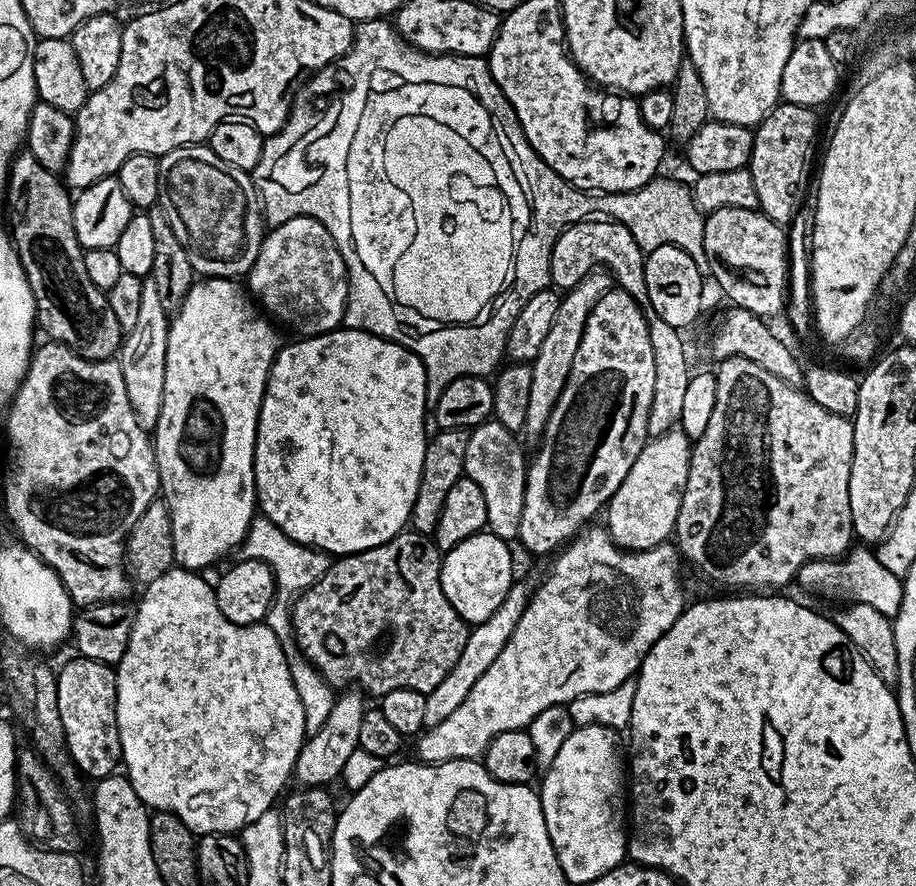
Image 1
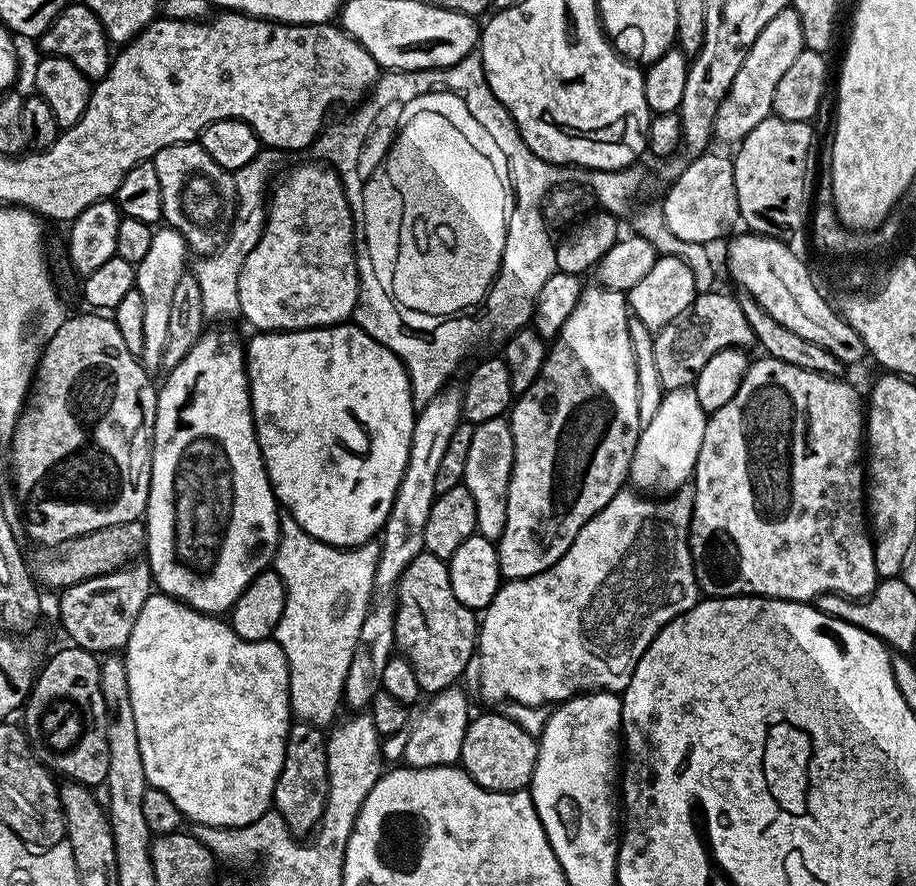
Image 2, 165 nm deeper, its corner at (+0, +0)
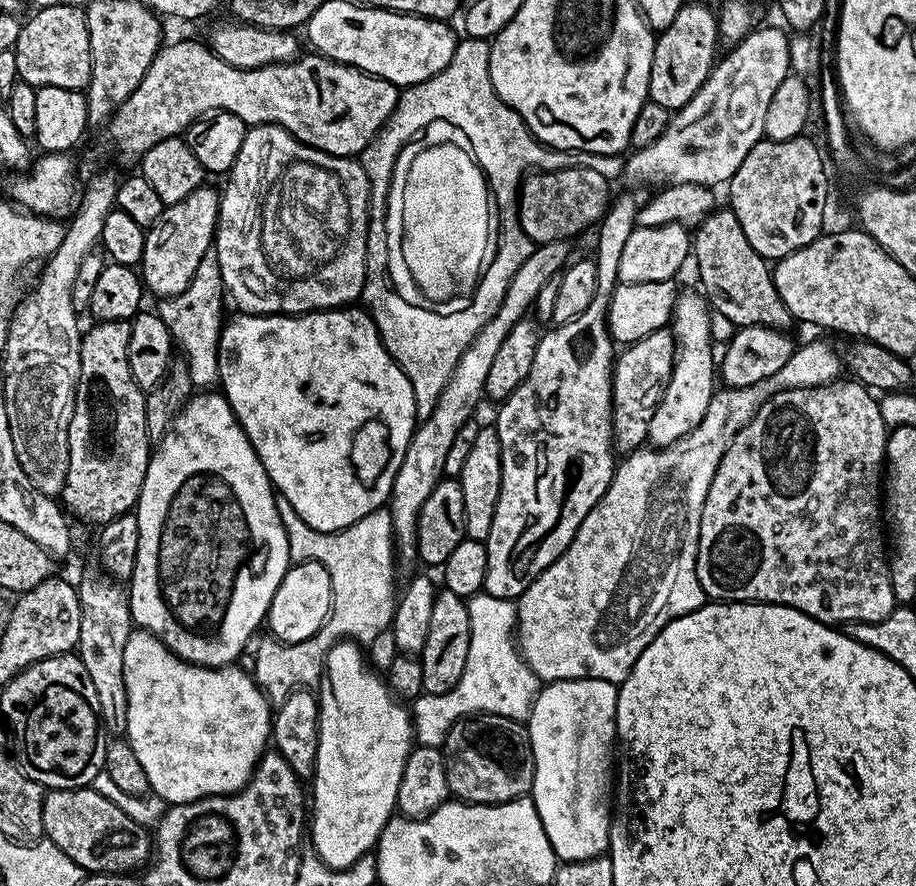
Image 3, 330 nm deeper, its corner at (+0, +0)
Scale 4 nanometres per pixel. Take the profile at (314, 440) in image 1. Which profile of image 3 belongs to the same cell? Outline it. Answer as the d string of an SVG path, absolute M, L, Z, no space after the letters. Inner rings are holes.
M333 308L327 312L306 312L303 314L273 314L270 316L261 316L259 314L240 314L237 320L229 319L224 327L220 330L220 378L219 387L222 389L222 395L230 402L230 406L234 410L234 414L238 418L238 422L242 426L242 430L246 434L246 438L254 446L254 450L258 454L258 458L262 462L262 466L266 470L269 480L272 481L273 489L279 495L286 498L286 502L290 502L290 506L294 506L294 510L298 510L298 514L309 524L314 530L319 532L340 532L343 528L348 528L354 522L358 522L362 518L366 518L366 514L370 514L375 508L383 508L389 503L392 487L394 486L394 478L398 474L398 470L402 466L402 458L406 458L406 450L412 441L412 434L417 427L416 407L414 406L414 390L410 386L410 382L406 378L406 374L394 362L394 358L384 348L382 338L378 334L376 324L367 311L352 312L356 310L345 310L344 308Z

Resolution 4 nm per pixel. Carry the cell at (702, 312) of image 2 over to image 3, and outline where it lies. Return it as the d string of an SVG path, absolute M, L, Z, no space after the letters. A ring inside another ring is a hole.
M671 327L654 330L638 342L627 345L612 365L612 443L620 454L635 452L648 440L650 418L662 402L662 394L672 377L677 350Z

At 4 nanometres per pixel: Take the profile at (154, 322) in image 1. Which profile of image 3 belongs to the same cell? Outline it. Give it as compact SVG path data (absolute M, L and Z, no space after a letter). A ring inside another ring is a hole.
M201 186L194 194L186 194L182 202L167 205L144 233L144 253L138 268L145 289L156 298L182 294L182 290L190 286L202 258L213 247L216 222L220 219L221 193L208 187Z

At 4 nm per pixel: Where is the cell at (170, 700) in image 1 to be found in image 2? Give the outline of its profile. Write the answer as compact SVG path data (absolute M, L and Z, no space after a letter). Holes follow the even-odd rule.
M153 594L146 598L146 606L138 613L138 622L134 622L134 631L130 634L128 644L122 649L122 659L126 666L126 686L130 686L130 707L134 710L134 723L138 725L138 750L142 750L142 767L146 769L149 785L162 794L170 794L174 806L178 806L181 817L198 824L209 824L211 828L241 828L269 811L273 807L272 795L282 770L286 754L288 725L293 723L290 706L290 678L286 654L275 639L247 641L240 638L232 629L227 619L216 614L196 612L189 604L183 604L172 596Z

